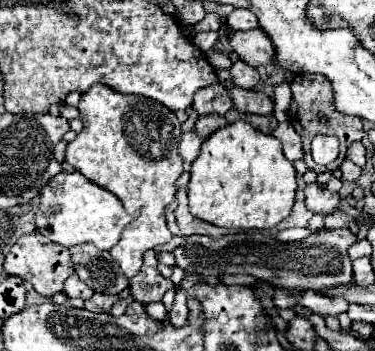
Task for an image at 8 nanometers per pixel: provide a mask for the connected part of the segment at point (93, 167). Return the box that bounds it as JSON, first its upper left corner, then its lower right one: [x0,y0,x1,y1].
[65,84,183,278]

